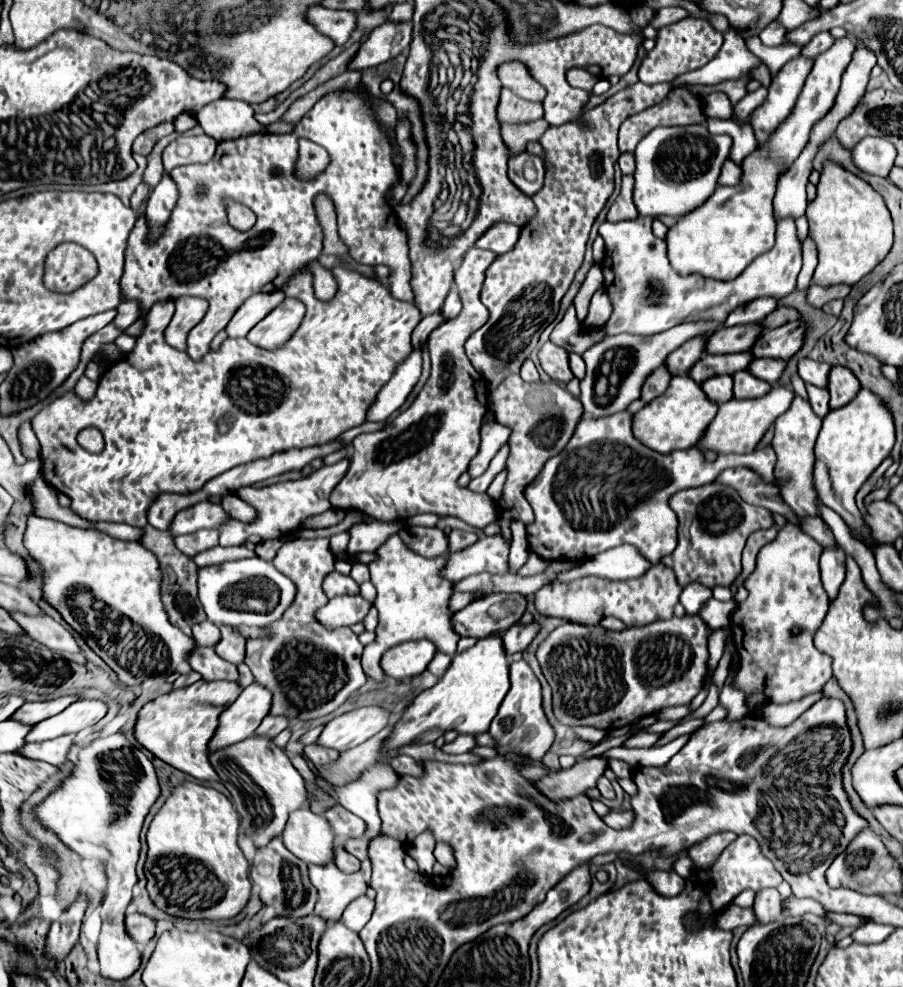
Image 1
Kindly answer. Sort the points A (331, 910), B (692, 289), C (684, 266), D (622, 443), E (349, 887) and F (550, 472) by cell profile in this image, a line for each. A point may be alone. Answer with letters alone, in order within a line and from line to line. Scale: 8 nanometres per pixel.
A E
B
C
D F

